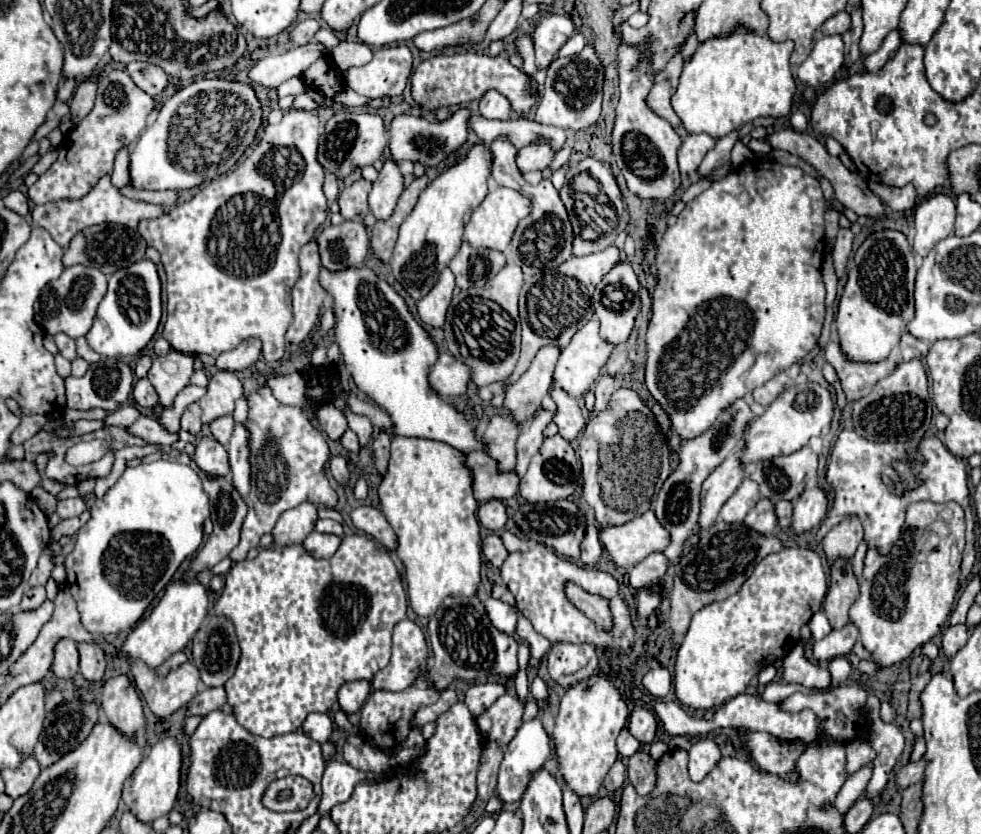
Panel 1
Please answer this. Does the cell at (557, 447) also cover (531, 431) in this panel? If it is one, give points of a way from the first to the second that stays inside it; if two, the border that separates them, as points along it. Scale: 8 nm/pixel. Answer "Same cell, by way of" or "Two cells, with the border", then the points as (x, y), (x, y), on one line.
Two cells, with the border (521, 479), (526, 475), (530, 460), (538, 452), (540, 446), (542, 446), (545, 437)

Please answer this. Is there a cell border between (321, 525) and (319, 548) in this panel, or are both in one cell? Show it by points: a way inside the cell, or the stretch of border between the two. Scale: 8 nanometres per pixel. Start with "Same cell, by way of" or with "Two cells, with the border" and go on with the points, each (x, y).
Two cells, with the border (315, 529), (318, 532), (324, 534), (335, 534), (336, 536), (341, 537)

